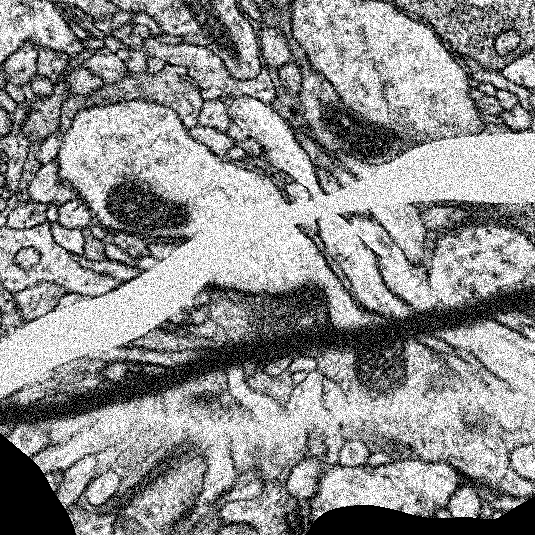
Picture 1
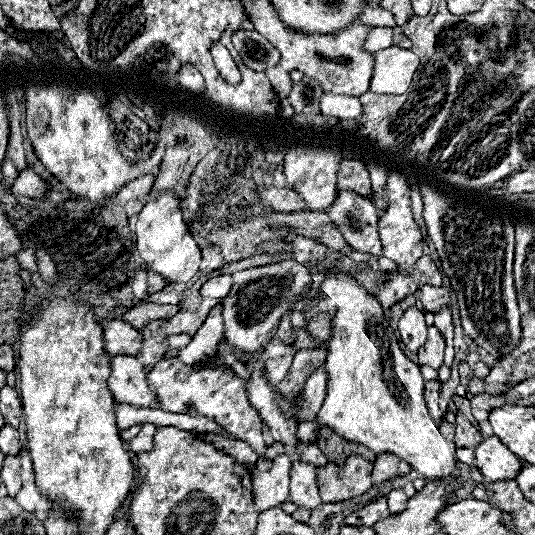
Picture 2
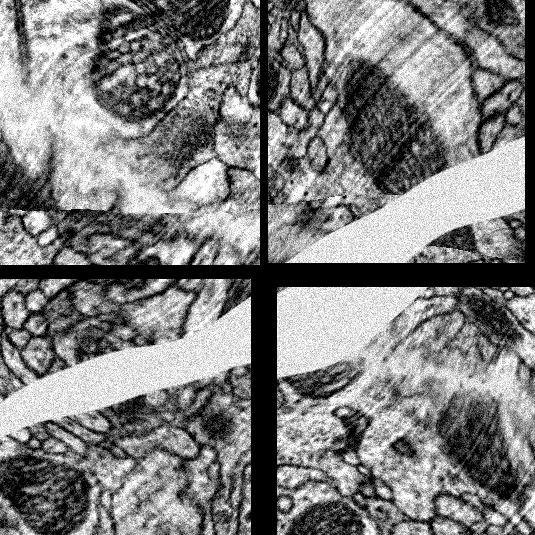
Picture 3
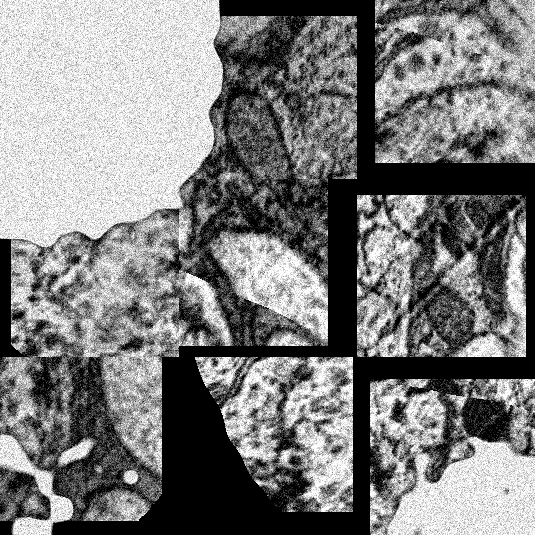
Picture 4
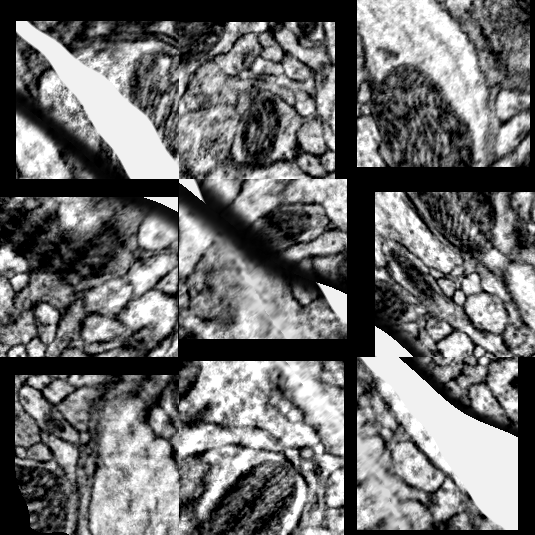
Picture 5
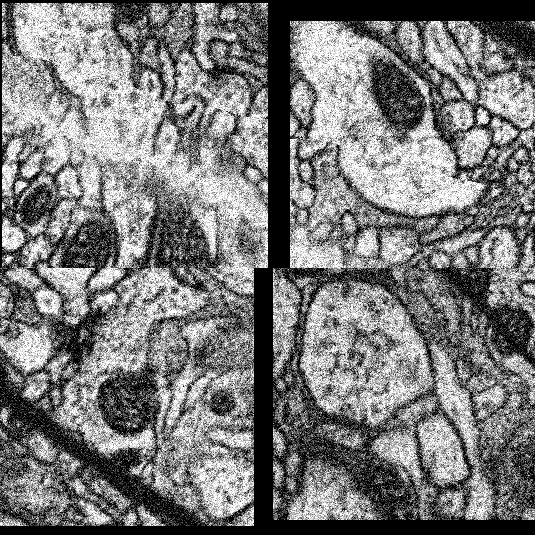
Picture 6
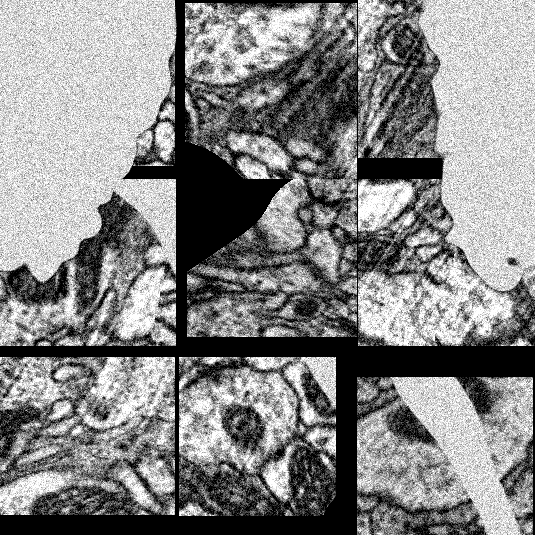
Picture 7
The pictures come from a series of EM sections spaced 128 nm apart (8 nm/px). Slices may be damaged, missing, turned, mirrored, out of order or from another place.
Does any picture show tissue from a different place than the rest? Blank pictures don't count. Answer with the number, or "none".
4

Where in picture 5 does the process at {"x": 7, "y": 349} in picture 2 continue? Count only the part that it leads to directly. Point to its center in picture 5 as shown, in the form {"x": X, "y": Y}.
{"x": 49, "y": 319}

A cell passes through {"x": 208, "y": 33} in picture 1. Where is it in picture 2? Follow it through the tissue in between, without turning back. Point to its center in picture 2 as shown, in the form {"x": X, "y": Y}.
{"x": 194, "y": 506}

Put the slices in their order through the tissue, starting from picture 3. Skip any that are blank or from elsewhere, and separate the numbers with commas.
3, 5, 2, 7, 6, 1

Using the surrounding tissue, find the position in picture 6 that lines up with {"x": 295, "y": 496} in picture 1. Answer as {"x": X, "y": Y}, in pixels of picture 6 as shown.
{"x": 107, "y": 284}

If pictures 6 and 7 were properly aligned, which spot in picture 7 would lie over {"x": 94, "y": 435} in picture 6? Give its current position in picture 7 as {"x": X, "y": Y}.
{"x": 49, "y": 331}

